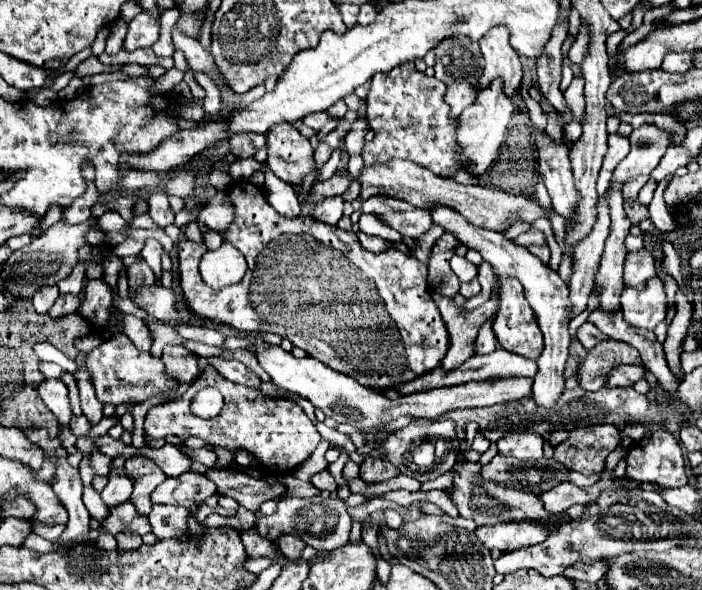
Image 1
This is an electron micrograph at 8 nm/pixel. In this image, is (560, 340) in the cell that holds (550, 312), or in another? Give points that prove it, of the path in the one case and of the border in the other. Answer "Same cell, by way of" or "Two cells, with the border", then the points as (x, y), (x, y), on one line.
Same cell, by way of (554, 328)

